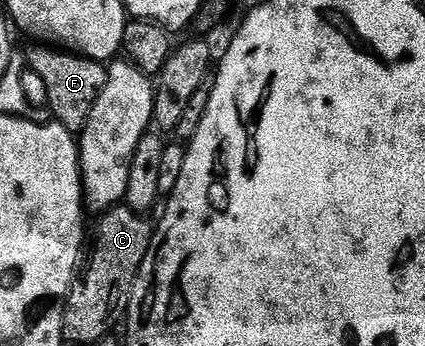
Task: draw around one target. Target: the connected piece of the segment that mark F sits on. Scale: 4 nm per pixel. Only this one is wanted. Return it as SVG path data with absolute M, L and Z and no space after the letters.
M49 44L33 45L37 46L30 48L27 66L45 89L45 98L49 101L48 113L68 130L79 132L87 124L91 108L95 108L95 100L99 100L99 92L103 92L107 84L109 72L106 63Z

